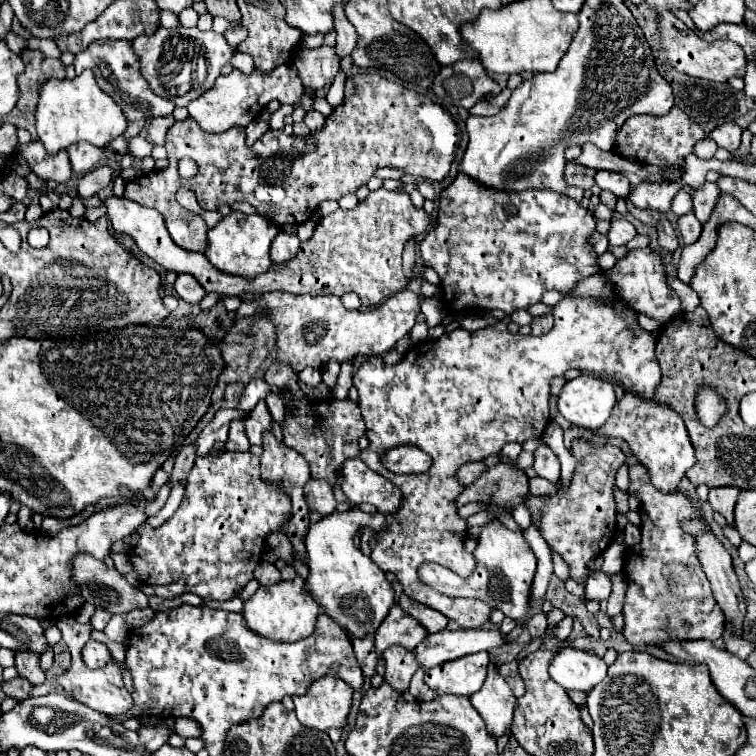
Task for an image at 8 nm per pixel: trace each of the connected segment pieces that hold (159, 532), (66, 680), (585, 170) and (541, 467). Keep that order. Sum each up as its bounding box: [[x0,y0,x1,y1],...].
[[130,451,290,601],[56,643,130,715],[566,165,596,191],[534,445,560,481]]

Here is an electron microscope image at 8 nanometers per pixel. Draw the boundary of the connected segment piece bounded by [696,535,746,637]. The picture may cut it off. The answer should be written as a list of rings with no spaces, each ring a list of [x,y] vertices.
[[[698,535],[696,549],[704,573],[714,591],[714,599],[724,611],[726,621],[732,625],[732,633],[742,637],[742,621],[746,617],[746,601],[732,567],[732,557],[726,547],[714,535]]]

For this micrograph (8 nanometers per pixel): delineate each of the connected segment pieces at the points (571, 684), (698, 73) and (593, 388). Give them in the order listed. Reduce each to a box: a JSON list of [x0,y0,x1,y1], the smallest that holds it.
[[550,647,608,693],[656,11,746,83],[558,375,614,431]]

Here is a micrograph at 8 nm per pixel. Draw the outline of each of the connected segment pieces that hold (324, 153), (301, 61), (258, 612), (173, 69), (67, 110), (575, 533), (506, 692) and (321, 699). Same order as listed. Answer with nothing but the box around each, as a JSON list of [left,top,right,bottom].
[[124,73,458,253],[296,45,340,89],[242,577,320,643],[132,27,234,107],[36,69,126,155],[526,439,624,583],[470,665,516,739],[294,677,354,731]]

